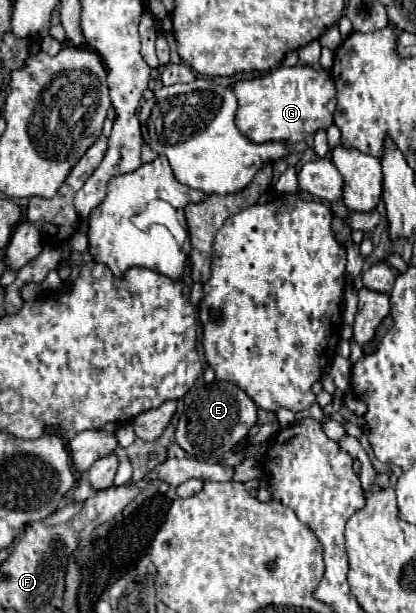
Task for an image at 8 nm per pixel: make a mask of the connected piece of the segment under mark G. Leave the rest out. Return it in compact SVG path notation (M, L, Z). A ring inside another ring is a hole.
M282 65L260 79L238 81L234 85L234 93L240 105L236 113L236 125L254 143L304 141L318 129L326 131L332 125L332 115L336 111L334 79L328 71L316 71L310 65Z

